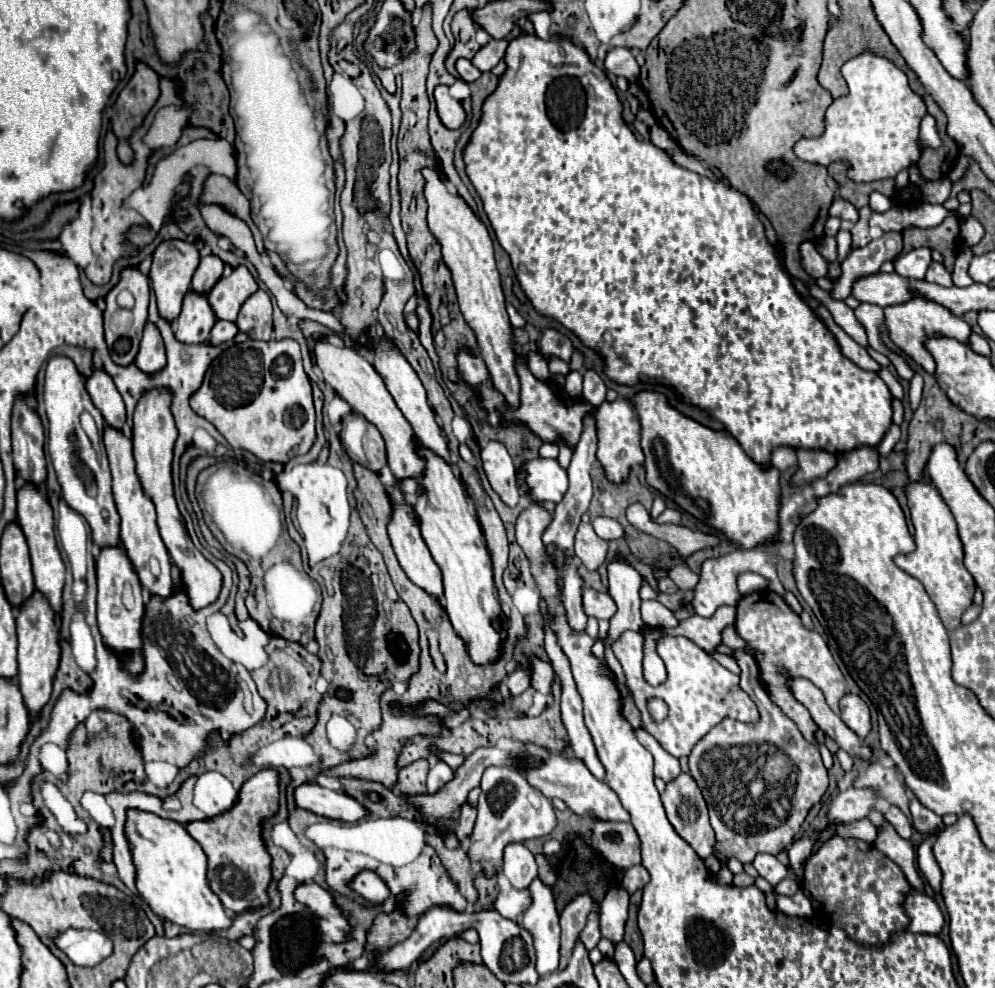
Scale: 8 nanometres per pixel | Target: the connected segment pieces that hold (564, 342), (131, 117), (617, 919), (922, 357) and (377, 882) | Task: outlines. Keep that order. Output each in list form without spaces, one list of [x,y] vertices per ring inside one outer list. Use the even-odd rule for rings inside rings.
[[[547,328],[539,340],[539,350],[543,356],[559,356],[565,362],[571,362],[571,354],[573,354],[573,344],[571,340],[561,334],[555,328]]]
[[[137,60],[135,74],[131,76],[129,84],[119,92],[113,120],[113,130],[121,140],[117,152],[121,160],[125,160],[125,164],[131,160],[131,148],[127,146],[125,138],[143,122],[145,114],[151,110],[157,96],[159,96],[159,76],[145,62]]]
[[[611,888],[603,898],[603,914],[601,914],[601,934],[613,942],[623,940],[623,928],[627,920],[629,894],[623,888]]]
[[[915,294],[911,300],[907,300],[903,304],[885,306],[883,312],[885,312],[885,328],[887,328],[887,334],[893,340],[893,344],[899,348],[899,352],[903,356],[917,362],[929,374],[935,372],[933,358],[929,356],[929,352],[925,352],[925,346],[923,346],[923,342],[929,336],[949,336],[949,338],[957,338],[961,342],[967,342],[967,338],[971,334],[969,324],[961,316],[955,316],[953,312],[949,312],[949,308],[945,308],[921,294]]]
[[[361,870],[361,872],[357,872],[357,874],[351,878],[349,888],[351,888],[355,894],[359,894],[361,898],[365,898],[367,902],[371,902],[371,904],[381,904],[381,902],[385,902],[385,900],[391,896],[387,884],[385,884],[375,872],[371,872],[371,870]]]

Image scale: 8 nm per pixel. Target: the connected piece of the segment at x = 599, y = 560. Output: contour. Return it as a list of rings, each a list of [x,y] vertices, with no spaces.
[[[579,524],[575,534],[575,556],[587,570],[597,570],[607,558],[607,542],[601,540],[591,524]]]

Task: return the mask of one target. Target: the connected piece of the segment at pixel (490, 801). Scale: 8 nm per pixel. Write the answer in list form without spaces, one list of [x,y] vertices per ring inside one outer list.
[[[489,766],[481,778],[481,796],[477,804],[477,822],[471,834],[469,856],[479,860],[487,874],[493,874],[501,866],[505,844],[523,842],[537,836],[547,836],[555,828],[555,812],[551,802],[513,768]]]

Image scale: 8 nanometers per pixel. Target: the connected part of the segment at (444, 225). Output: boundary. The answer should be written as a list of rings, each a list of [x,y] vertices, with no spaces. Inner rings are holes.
[[[423,168],[421,174],[425,178],[423,194],[429,204],[427,224],[431,234],[437,238],[441,246],[443,262],[451,272],[461,312],[477,336],[479,350],[489,368],[493,384],[501,394],[505,394],[505,400],[509,402],[509,406],[517,408],[519,380],[513,366],[515,352],[511,344],[511,322],[505,312],[505,298],[501,290],[499,272],[495,268],[493,244],[491,244],[487,226],[481,222],[481,218],[471,210],[471,206],[461,196],[455,196],[447,190],[445,176],[437,168]]]

